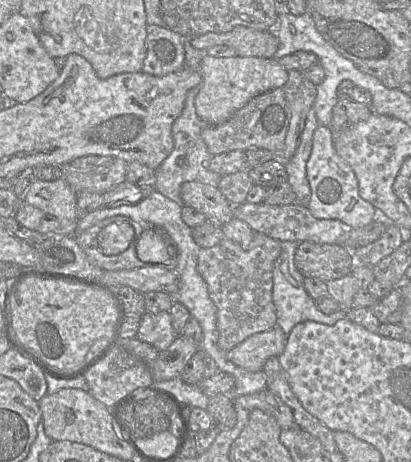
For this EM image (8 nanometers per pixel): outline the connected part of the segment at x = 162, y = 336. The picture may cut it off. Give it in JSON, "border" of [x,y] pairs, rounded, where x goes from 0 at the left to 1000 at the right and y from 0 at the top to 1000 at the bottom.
{"border":[[[411,673],[387,677],[350,675],[331,732],[380,753],[387,762],[404,758],[431,732],[418,708]]]}

